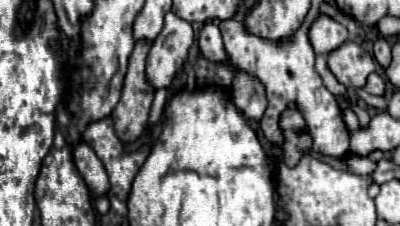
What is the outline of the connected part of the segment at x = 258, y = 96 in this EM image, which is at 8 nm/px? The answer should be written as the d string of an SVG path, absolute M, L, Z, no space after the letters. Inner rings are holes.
M234 71L232 101L244 111L250 121L260 121L268 103L262 81L244 71Z

